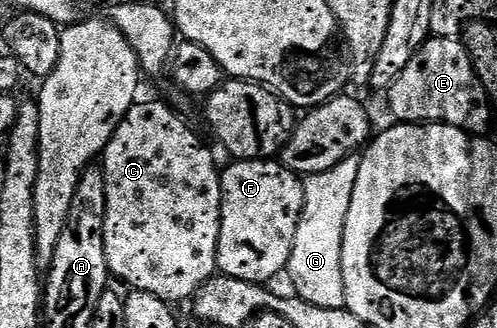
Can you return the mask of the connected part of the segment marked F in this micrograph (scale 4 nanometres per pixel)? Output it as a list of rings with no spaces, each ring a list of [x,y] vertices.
[[[254,158],[248,162],[235,160],[230,163],[228,170],[224,169],[221,174],[221,232],[219,233],[219,247],[217,248],[217,270],[220,275],[246,282],[270,283],[270,278],[275,278],[279,273],[287,270],[287,265],[293,252],[293,240],[297,240],[297,224],[301,220],[303,211],[303,178],[287,170],[279,160],[266,158]]]

